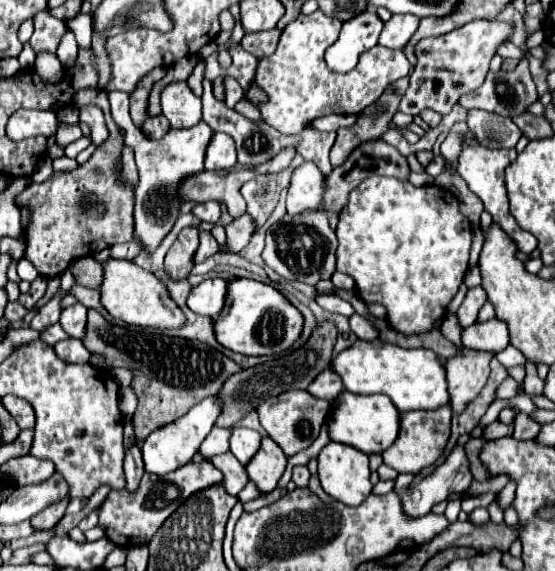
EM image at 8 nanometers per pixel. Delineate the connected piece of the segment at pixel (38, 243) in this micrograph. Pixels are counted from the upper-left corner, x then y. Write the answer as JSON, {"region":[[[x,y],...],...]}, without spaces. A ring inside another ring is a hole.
{"region":[[[85,88],[75,96],[77,106],[95,104],[105,114],[105,124],[109,128],[109,140],[101,144],[95,154],[79,168],[71,172],[53,172],[41,184],[29,184],[17,198],[19,210],[27,208],[31,212],[29,224],[25,228],[25,258],[33,262],[45,278],[61,276],[67,266],[89,254],[97,254],[121,242],[133,240],[133,184],[119,182],[121,148],[123,136],[121,128],[111,118],[111,108],[105,90]]]}

